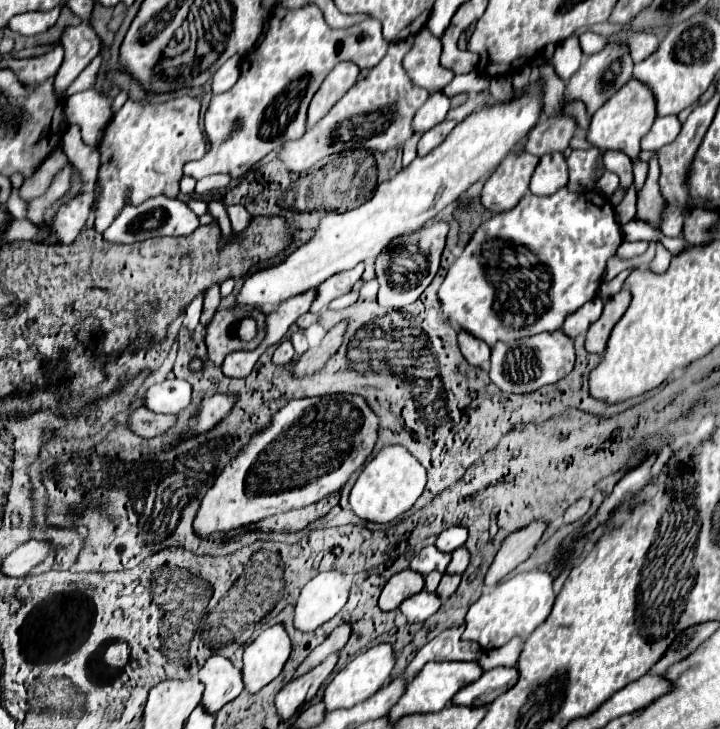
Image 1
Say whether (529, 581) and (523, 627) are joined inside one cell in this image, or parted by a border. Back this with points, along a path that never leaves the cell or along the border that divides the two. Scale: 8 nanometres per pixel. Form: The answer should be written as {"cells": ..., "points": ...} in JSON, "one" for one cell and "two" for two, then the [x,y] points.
{"cells":"one","points":[[527,605]]}

